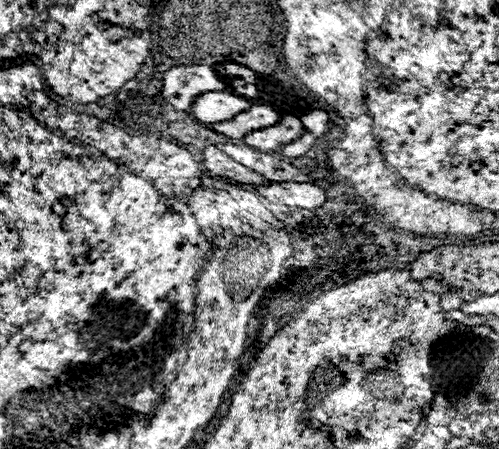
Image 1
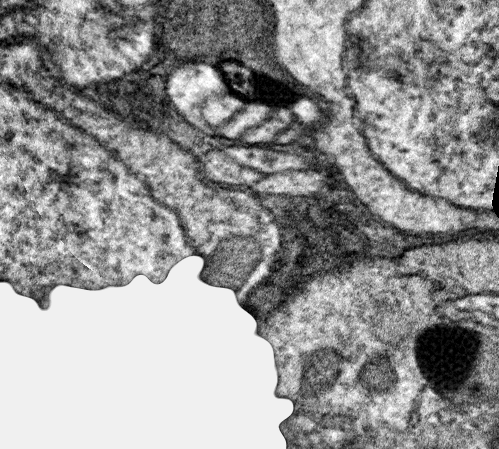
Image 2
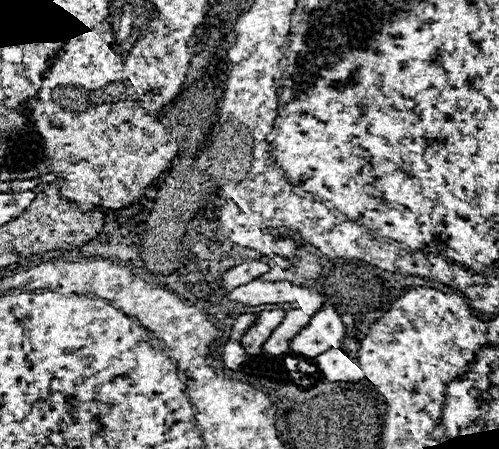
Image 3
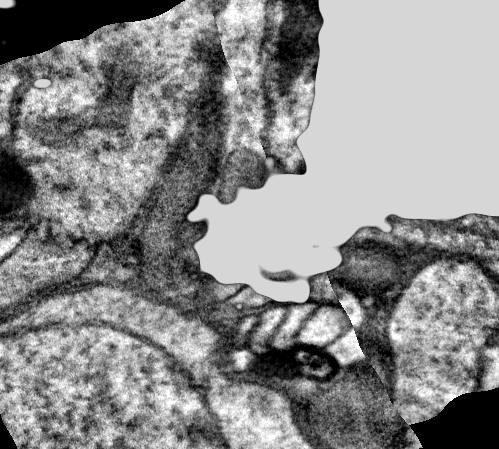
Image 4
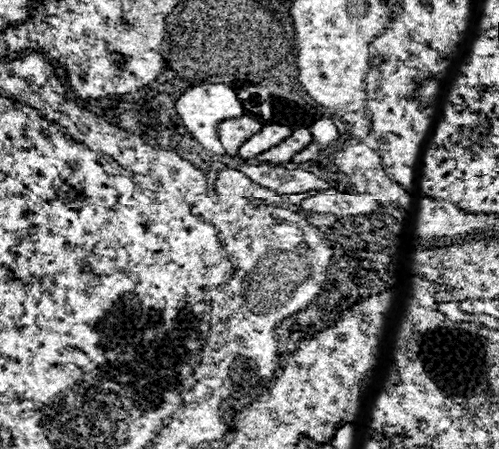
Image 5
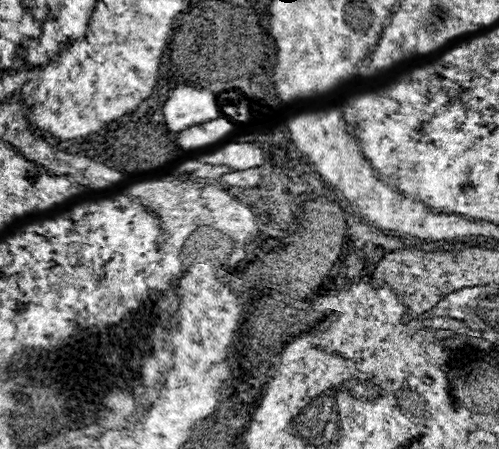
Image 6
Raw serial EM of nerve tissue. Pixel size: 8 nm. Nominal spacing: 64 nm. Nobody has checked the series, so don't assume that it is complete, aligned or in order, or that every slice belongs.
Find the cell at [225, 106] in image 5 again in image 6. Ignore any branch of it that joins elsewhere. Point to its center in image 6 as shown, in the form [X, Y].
[188, 105]

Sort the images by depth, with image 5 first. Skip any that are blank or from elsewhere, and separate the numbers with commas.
5, 2, 1, 4, 3, 6

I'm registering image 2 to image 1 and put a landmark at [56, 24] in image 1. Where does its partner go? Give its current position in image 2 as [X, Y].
[51, 8]

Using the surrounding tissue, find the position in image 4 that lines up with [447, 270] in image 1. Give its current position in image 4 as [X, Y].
[56, 260]

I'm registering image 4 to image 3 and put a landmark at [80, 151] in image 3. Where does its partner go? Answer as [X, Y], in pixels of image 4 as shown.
[62, 181]

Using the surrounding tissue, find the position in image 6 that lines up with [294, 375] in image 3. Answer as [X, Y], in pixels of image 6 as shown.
[244, 106]

